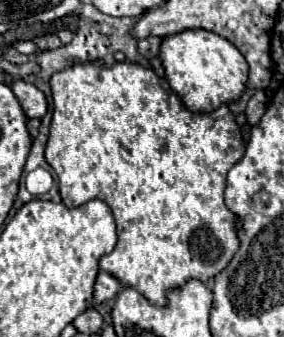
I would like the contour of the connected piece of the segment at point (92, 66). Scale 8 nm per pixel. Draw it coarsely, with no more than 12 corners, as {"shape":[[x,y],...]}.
{"shape":[[151,67],[49,79],[61,199],[111,207],[99,267],[153,305],[239,247],[245,153]]}

